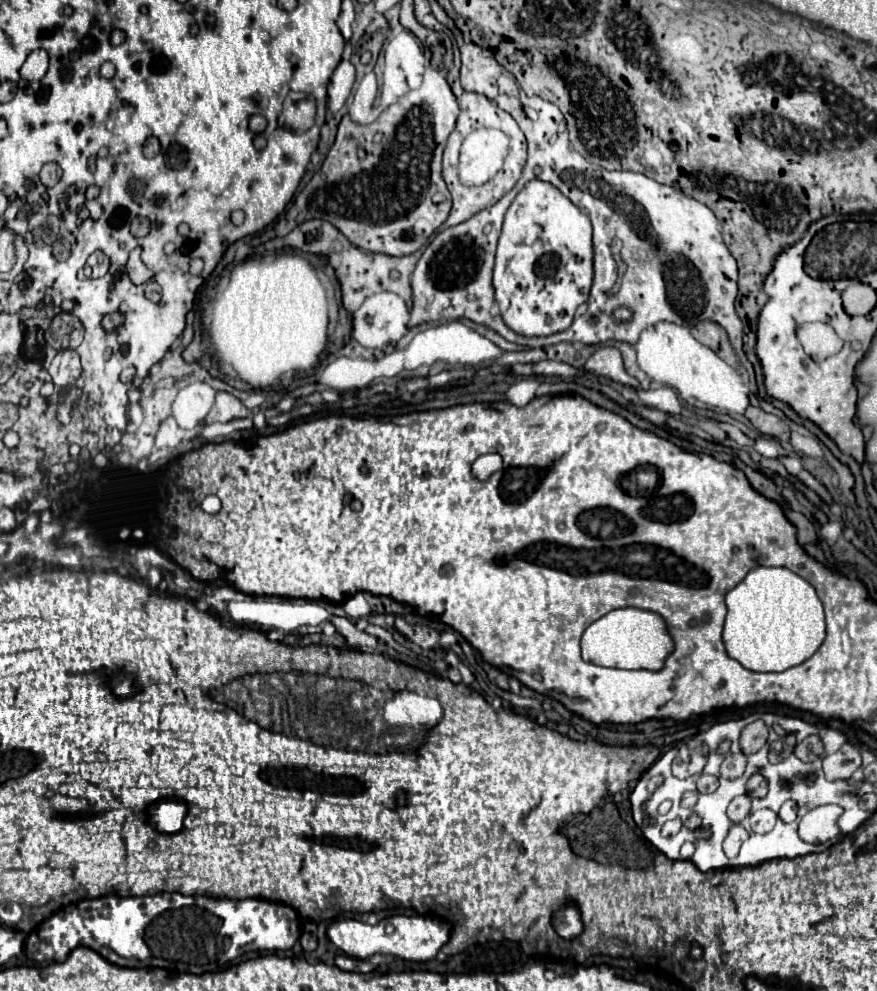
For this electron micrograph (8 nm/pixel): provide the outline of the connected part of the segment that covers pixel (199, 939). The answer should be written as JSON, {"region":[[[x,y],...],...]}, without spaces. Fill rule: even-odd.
{"region":[[[162,892],[162,894],[154,894],[154,896],[128,896],[128,898],[120,898],[120,896],[102,896],[98,900],[80,900],[78,904],[70,904],[62,910],[58,910],[56,914],[52,914],[48,920],[44,920],[36,930],[32,930],[26,938],[26,956],[34,962],[62,962],[68,958],[68,954],[78,948],[78,946],[88,946],[92,950],[96,950],[102,958],[110,960],[112,964],[118,966],[126,966],[126,968],[162,968],[168,972],[178,972],[178,974],[204,974],[204,972],[222,972],[230,962],[234,962],[242,950],[246,950],[246,946],[250,946],[250,950],[288,950],[292,948],[300,938],[300,918],[294,912],[294,908],[286,906],[286,904],[274,904],[268,900],[232,900],[232,898],[208,898],[208,896],[184,896],[180,892]]]}

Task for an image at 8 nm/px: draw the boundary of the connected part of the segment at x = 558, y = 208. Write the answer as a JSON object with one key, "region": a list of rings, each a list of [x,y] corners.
{"region":[[[532,180],[506,212],[498,240],[494,290],[500,316],[522,336],[566,330],[592,286],[592,224],[556,186]]]}

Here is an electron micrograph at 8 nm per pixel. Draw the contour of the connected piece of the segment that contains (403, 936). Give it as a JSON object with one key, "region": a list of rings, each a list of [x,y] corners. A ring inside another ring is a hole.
{"region":[[[390,916],[376,926],[370,926],[366,922],[358,920],[336,920],[328,926],[328,938],[336,948],[346,952],[354,958],[368,958],[372,954],[388,954],[396,956],[408,962],[428,962],[434,960],[440,948],[450,938],[450,924],[438,918],[430,916]],[[386,924],[392,924],[394,931],[391,934],[386,932]]]}

